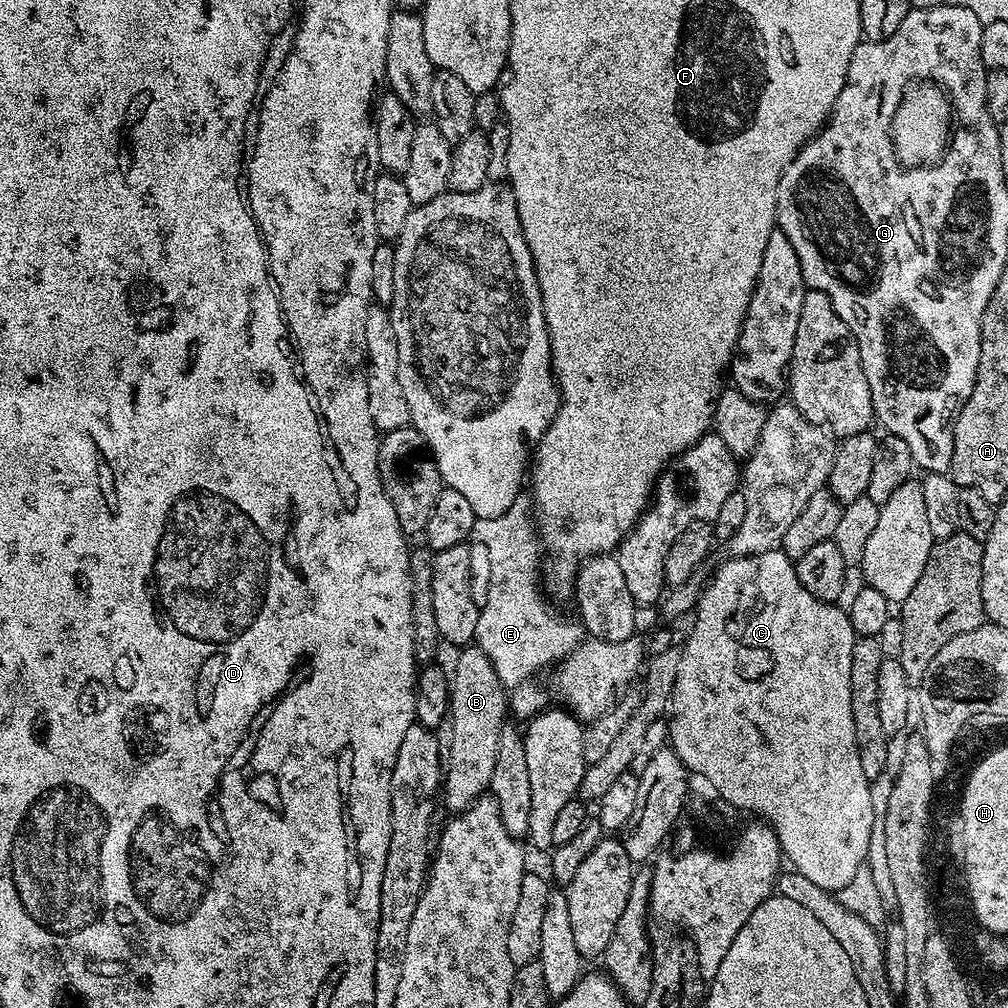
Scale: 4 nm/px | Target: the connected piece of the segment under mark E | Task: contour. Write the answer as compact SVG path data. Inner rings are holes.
M521 494L506 514L477 520L471 539L484 547L488 559L488 589L484 596L482 592L474 644L490 658L490 666L494 666L494 674L498 674L505 689L513 690L551 660L562 661L585 641L586 633L575 619L559 616L547 604L542 591L542 541L527 495Z

